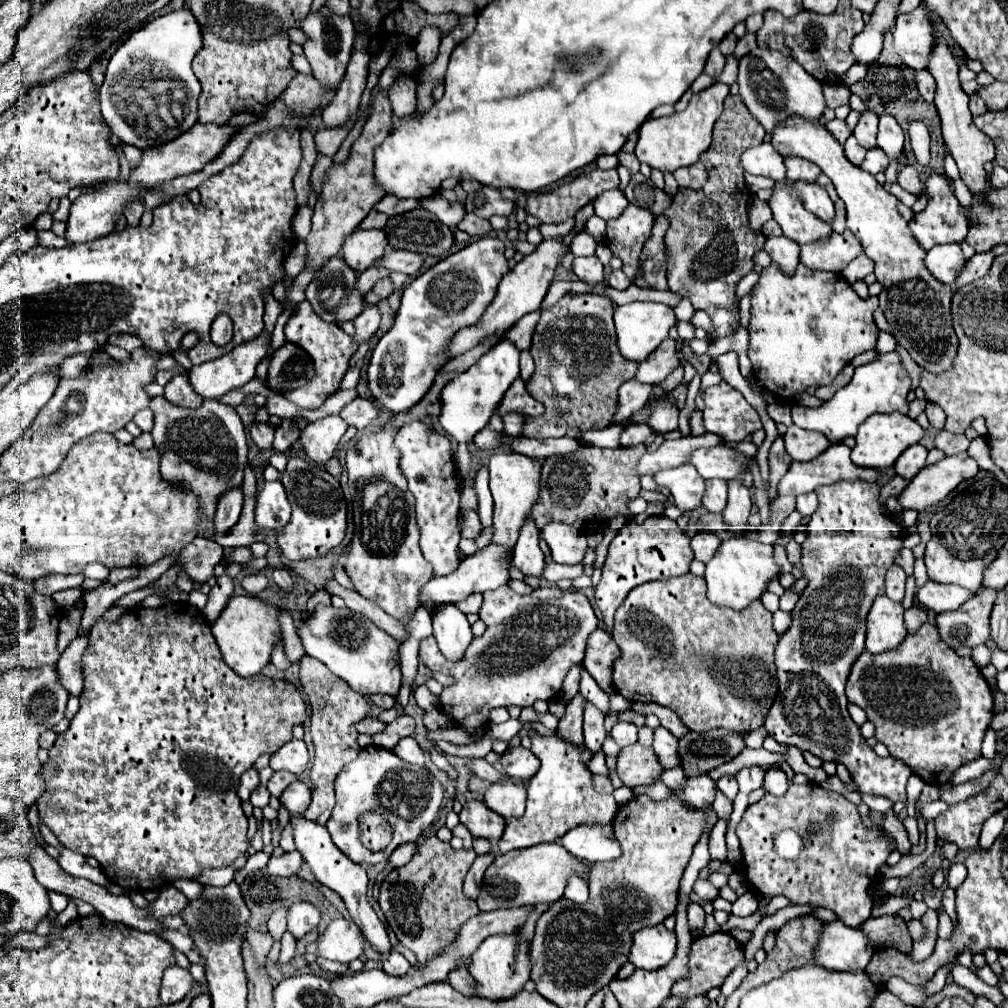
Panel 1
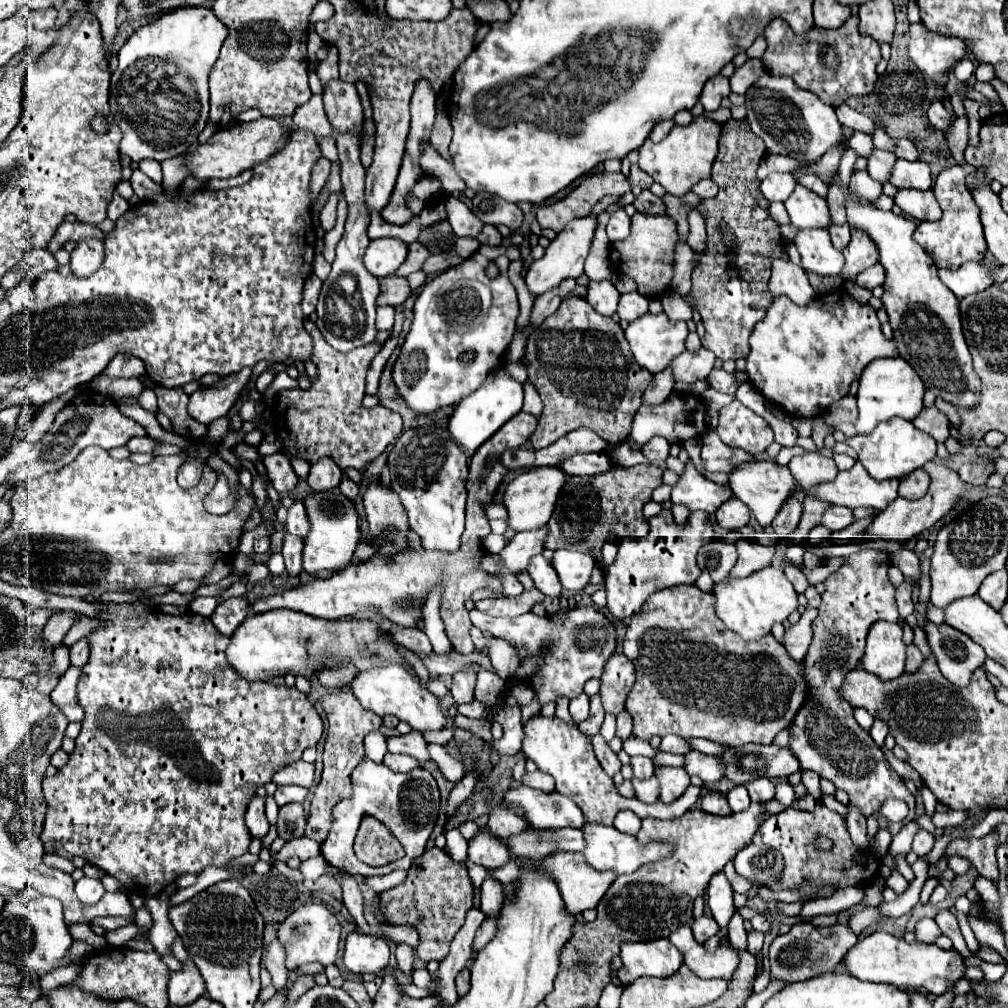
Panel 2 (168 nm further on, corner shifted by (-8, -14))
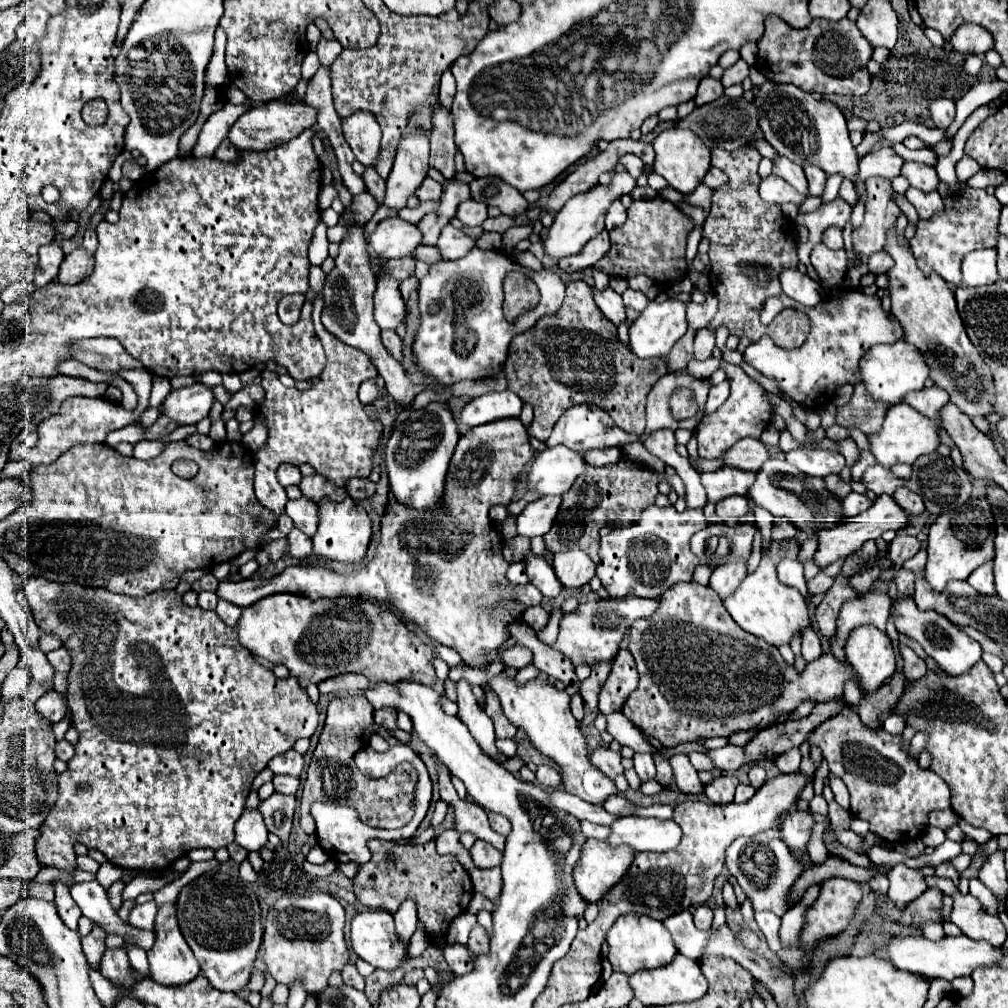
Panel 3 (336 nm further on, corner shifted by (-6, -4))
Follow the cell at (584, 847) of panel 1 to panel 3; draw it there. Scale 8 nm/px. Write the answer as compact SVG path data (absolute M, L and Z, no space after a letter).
M618 818L610 824L610 846L630 846L634 852L668 852L682 840L682 830L674 820L658 818Z

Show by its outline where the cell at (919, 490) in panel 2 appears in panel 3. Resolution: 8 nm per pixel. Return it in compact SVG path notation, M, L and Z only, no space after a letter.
M904 486L896 488L894 498L896 498L896 500L900 502L900 506L902 506L906 512L910 512L912 516L918 516L918 514L924 512L924 500L922 500L922 496L920 496L920 494L914 494L912 490L908 490L908 488L904 488Z

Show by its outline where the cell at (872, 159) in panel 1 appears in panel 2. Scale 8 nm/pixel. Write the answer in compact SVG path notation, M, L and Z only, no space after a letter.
M896 160L896 166L890 176L890 184L896 188L916 188L916 190L930 190L930 168L926 162L908 162L908 160Z

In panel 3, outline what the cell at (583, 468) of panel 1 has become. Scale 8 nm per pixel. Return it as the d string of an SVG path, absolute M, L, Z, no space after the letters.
M624 458L616 464L602 466L602 468L588 466L586 472L572 484L572 488L562 494L562 504L560 504L558 516L554 520L554 528L544 536L546 548L550 552L564 552L564 550L580 548L594 562L600 562L600 556L598 556L600 528L602 526L618 528L618 526L628 526L628 524L638 522L642 510L646 506L654 504L660 482L668 482L679 497L685 495L684 483L676 474L668 476L666 472L646 468L628 458Z

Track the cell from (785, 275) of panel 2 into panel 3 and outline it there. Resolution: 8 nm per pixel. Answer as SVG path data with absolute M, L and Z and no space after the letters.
M784 268L780 272L780 282L784 294L804 306L816 306L822 300L822 286L798 268Z

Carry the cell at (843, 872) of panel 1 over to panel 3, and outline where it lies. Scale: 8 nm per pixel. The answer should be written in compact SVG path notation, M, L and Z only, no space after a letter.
M788 810L780 822L778 830L782 834L782 842L796 854L806 854L808 842L812 836L812 826L816 824L812 810Z

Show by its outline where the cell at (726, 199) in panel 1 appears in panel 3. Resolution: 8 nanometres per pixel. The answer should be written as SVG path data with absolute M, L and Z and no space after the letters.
M746 142L746 144L742 144L738 150L732 150L732 152L720 150L720 148L714 148L714 150L712 150L712 166L720 168L722 172L726 172L728 182L714 190L714 196L712 196L712 208L710 208L710 214L708 214L708 218L706 218L704 226L702 226L702 236L710 240L710 250L708 250L708 256L710 256L710 284L712 284L714 294L716 294L718 300L720 300L720 302L718 302L718 312L716 312L716 316L712 318L712 322L708 324L708 330L716 332L718 326L726 326L730 334L734 334L734 336L738 336L738 338L744 338L744 336L746 336L746 338L750 338L752 342L756 342L760 336L766 334L766 326L762 326L762 324L760 324L760 318L758 318L764 300L770 298L770 296L782 294L782 286L780 286L780 278L778 278L780 268L786 268L786 266L794 266L794 268L796 268L796 266L798 266L798 256L796 256L796 236L794 236L794 234L788 234L790 228L792 228L792 222L790 222L790 226L786 226L786 218L784 218L780 206L778 206L778 204L768 204L768 202L764 202L764 200L758 196L758 182L760 182L760 176L758 176L758 162L760 162L760 158L762 158L762 156L760 156L758 150L752 148L752 142Z

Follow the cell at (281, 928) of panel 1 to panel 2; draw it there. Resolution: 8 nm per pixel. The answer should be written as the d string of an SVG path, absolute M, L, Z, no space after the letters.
M274 940L270 946L268 946L268 952L266 952L266 960L264 960L264 966L266 970L270 972L272 976L272 986L282 990L286 980L288 980L288 970L284 966L284 948L278 946L280 942Z

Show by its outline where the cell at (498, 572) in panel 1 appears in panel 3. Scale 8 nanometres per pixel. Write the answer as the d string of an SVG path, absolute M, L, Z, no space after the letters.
M544 496L544 498L538 498L536 502L530 502L516 518L518 536L526 536L526 538L544 536L552 528L558 506L560 506L558 496Z

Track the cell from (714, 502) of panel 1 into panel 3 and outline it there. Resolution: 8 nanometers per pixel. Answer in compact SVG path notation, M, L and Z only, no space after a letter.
M728 496L716 504L716 514L720 518L740 518L748 512L748 498L746 496Z

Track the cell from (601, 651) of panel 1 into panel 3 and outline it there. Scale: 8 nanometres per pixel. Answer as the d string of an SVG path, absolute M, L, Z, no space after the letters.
M622 648L614 656L608 680L600 690L600 712L612 714L622 710L626 698L630 696L632 690L636 690L636 686L638 686L638 672L634 666L634 658L626 648Z

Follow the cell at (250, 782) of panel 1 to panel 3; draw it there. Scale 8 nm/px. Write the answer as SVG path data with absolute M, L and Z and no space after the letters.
M256 808L244 810L240 820L236 822L236 842L242 848L246 848L248 852L260 850L268 842L266 834L268 834L268 830L266 830L264 818L260 816L260 812Z

